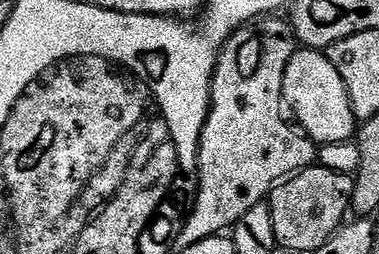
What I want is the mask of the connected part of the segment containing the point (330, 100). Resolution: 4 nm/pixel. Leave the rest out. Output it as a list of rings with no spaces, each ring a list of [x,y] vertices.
[[[298,50],[290,58],[284,79],[284,104],[291,115],[292,112],[296,115],[295,123],[302,129],[303,135],[316,141],[317,145],[344,144],[347,140],[349,143],[358,131],[346,82],[342,82],[342,74],[334,70],[323,51]]]

